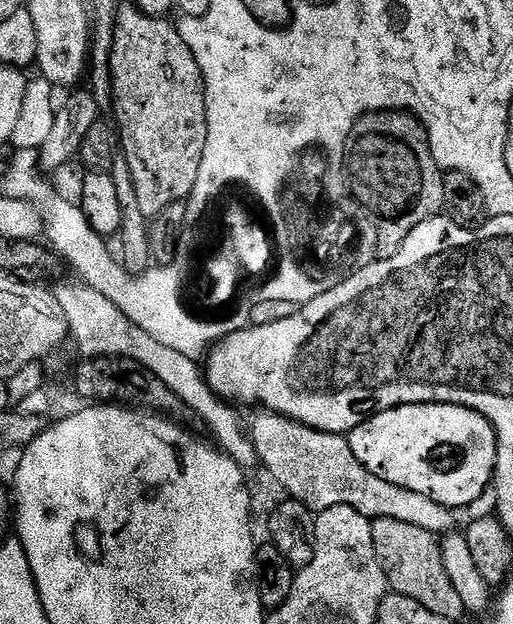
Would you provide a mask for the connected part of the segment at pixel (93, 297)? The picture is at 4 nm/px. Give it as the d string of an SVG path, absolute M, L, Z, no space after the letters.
M75 282L74 285L64 284L55 288L53 295L65 317L67 333L71 339L74 337L74 342L83 353L83 357L97 356L111 360L127 358L128 361L135 362L138 365L135 367L156 376L158 382L169 388L181 405L183 402L188 409L194 410L195 416L210 429L209 437L229 454L232 460L236 460L243 472L259 469L258 453L244 425L244 418L242 422L241 416L234 411L237 409L225 399L219 398L207 385L203 371L195 359L176 352L176 348L165 347L158 340L152 340L148 332L133 326L124 316L124 312L120 312L120 308L112 304L112 300L100 296L100 292L96 292L90 286L81 282Z

